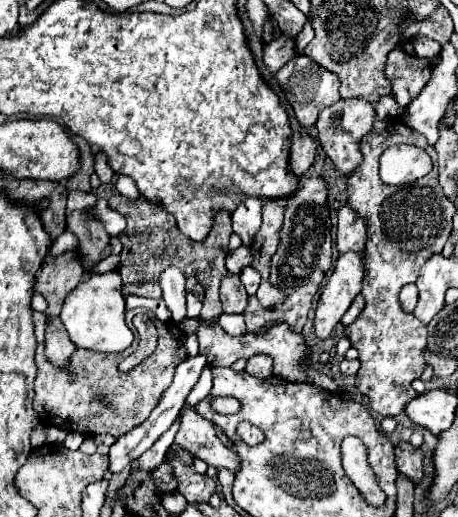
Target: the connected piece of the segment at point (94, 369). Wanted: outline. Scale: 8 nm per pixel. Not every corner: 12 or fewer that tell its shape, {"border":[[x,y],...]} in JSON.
{"border":[[33,312],[41,422],[123,436],[149,418],[187,358],[185,334],[153,318],[157,348],[127,374],[77,348],[45,356]]}

